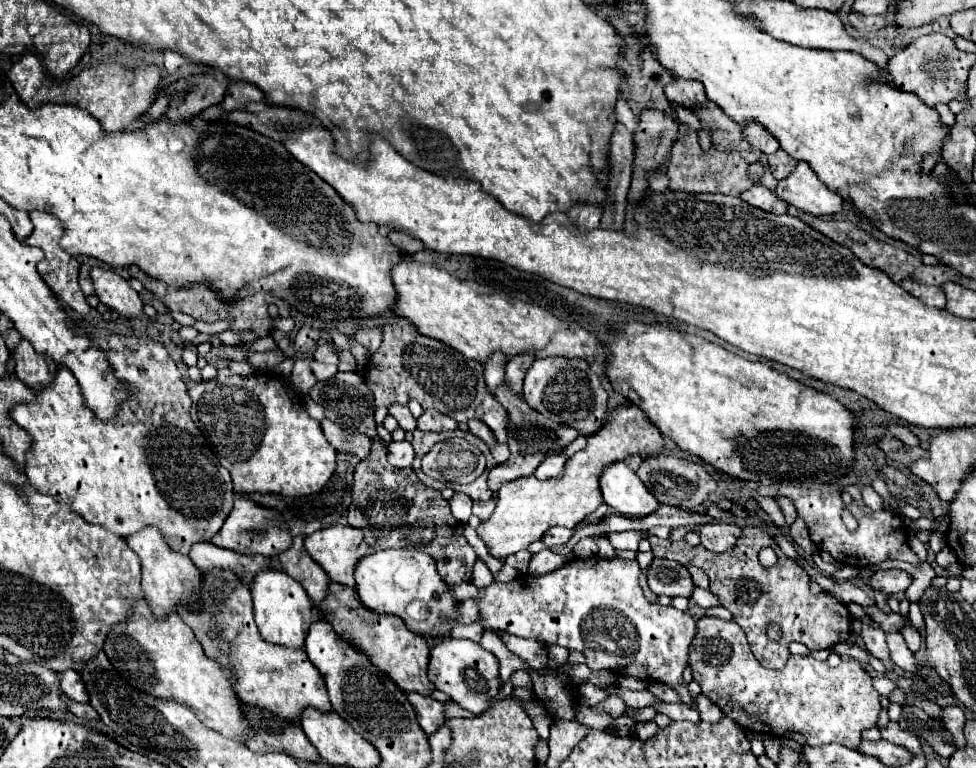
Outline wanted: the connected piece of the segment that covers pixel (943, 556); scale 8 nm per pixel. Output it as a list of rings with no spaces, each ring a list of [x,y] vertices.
[[[949,546],[944,548],[936,554],[936,563],[941,567],[948,567],[951,563],[956,562],[957,557]]]

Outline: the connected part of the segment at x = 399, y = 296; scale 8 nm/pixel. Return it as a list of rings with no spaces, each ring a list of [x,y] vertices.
[[[412,258],[410,262],[400,260],[392,268],[392,280],[396,288],[394,314],[408,320],[420,334],[442,340],[472,360],[486,362],[492,352],[500,350],[508,358],[520,352],[534,352],[536,358],[570,356],[604,362],[604,348],[590,332],[554,316],[538,304],[522,302],[500,290],[488,290],[488,286],[474,280],[454,278],[444,268]]]

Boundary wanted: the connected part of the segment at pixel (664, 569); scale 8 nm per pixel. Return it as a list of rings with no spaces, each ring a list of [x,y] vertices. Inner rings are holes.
[[[654,558],[648,568],[648,586],[654,594],[664,596],[684,596],[690,598],[694,590],[694,580],[686,566],[674,560]]]

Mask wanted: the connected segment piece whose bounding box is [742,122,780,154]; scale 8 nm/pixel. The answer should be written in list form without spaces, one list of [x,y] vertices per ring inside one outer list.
[[[756,122],[742,126],[742,132],[744,132],[746,140],[748,140],[752,146],[760,148],[764,154],[772,154],[772,152],[776,152],[776,150],[780,148],[778,140],[776,140],[764,126],[760,126],[760,124],[756,124]]]

